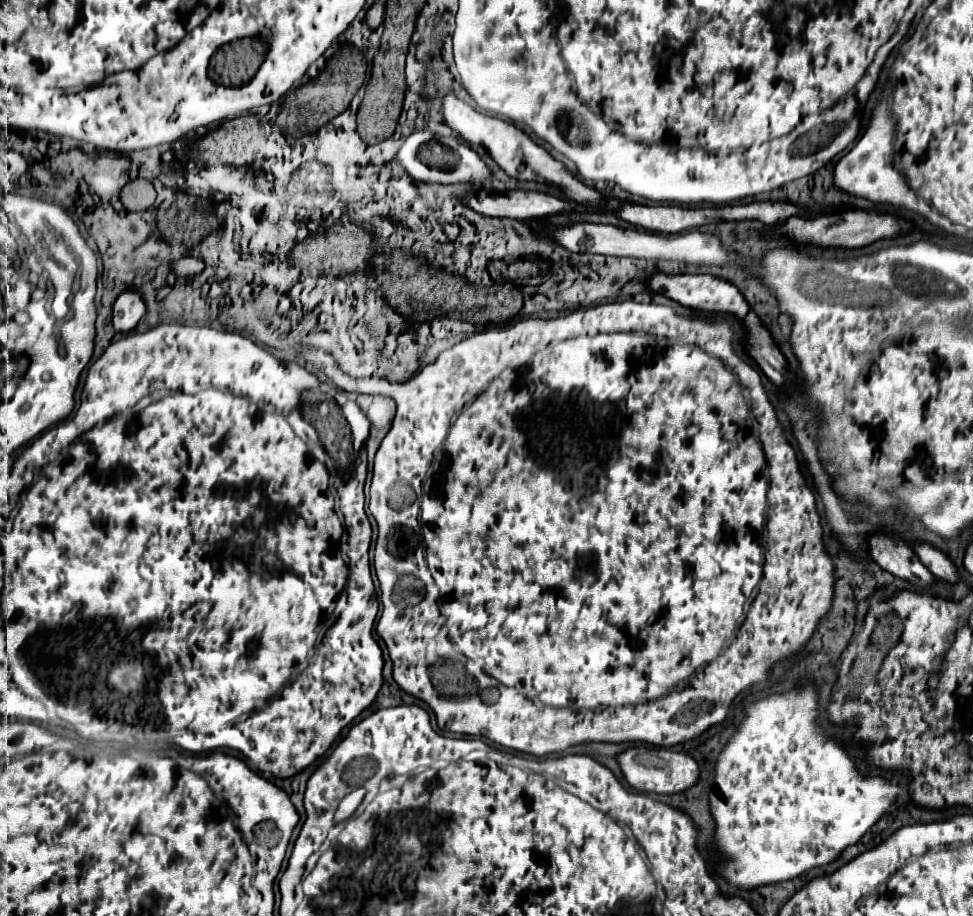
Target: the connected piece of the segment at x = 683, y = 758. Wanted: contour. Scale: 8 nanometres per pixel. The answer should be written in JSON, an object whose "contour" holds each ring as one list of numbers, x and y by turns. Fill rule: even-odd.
{"contour":[[637,745,637,747,621,753,617,757,617,761,619,761,621,771,623,771,625,779,629,781,629,785,635,787,637,791,645,791,645,793,681,793,681,791,687,791,689,787,693,787,701,777,701,767,693,757,671,751,671,749]]}

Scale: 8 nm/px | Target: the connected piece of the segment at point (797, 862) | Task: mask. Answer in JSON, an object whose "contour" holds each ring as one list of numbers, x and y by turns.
{"contour":[[805,685,801,691,791,691,791,693,785,693,785,695,771,695,763,701,757,701,753,705,747,707,747,717,745,721,739,725,737,733,731,737,731,741,725,745,725,749,721,751,719,759,717,759,717,767,715,767,715,783,719,787,719,801,717,805,711,807,711,815,717,823,717,849,725,855,725,861,719,865,719,873,733,885,739,885,743,889,753,889,753,887,759,887,759,885,765,885,765,883,777,883,777,881,787,881,787,879,793,879,793,877,799,877,801,873,813,869,813,867,819,867,819,865,825,865,825,863,831,863,845,847,857,843,865,831,877,823,877,819,891,807,895,795,899,793,899,787,895,781,885,781,883,777,863,777,849,753,833,739,827,739,823,735,823,731,813,725,813,719,817,715,817,695,815,695,815,689,813,685]]}

